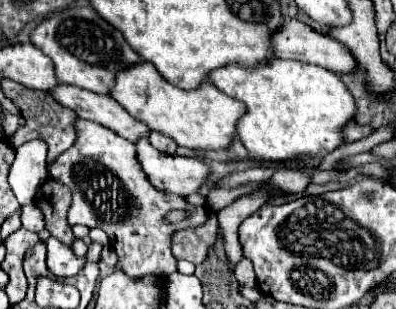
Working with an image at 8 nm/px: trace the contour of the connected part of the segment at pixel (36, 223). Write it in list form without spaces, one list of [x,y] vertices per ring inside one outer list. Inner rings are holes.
[[[34,204],[22,206],[22,228],[32,230],[32,232],[42,232],[44,230],[44,216],[40,214],[40,210],[36,210]]]

